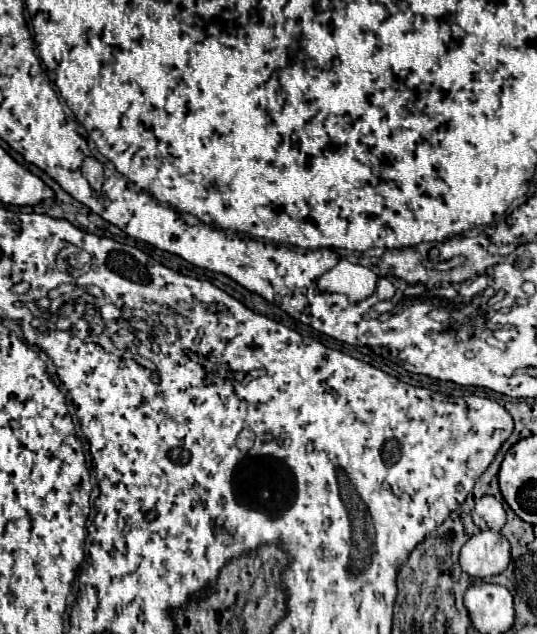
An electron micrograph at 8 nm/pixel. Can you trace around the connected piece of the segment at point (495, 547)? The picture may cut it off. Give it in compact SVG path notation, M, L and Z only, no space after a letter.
M483 530L465 542L459 562L473 578L497 576L505 572L511 562L511 544L503 534Z

